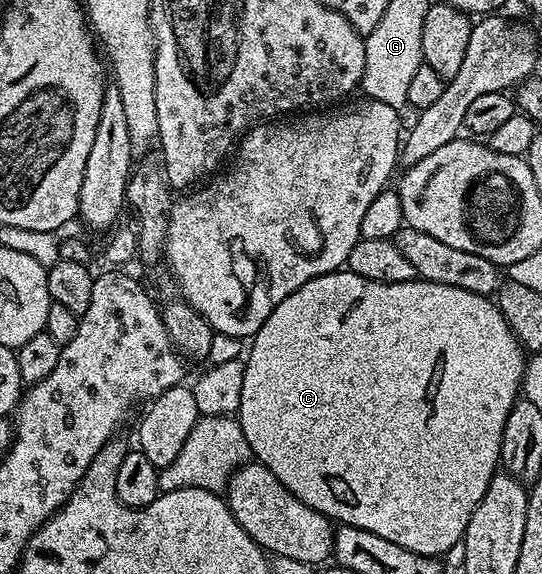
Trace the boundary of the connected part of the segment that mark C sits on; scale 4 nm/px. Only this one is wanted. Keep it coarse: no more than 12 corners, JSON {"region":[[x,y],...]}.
{"region":[[346,270],[250,337],[305,506],[462,541],[525,350],[490,295]]}

